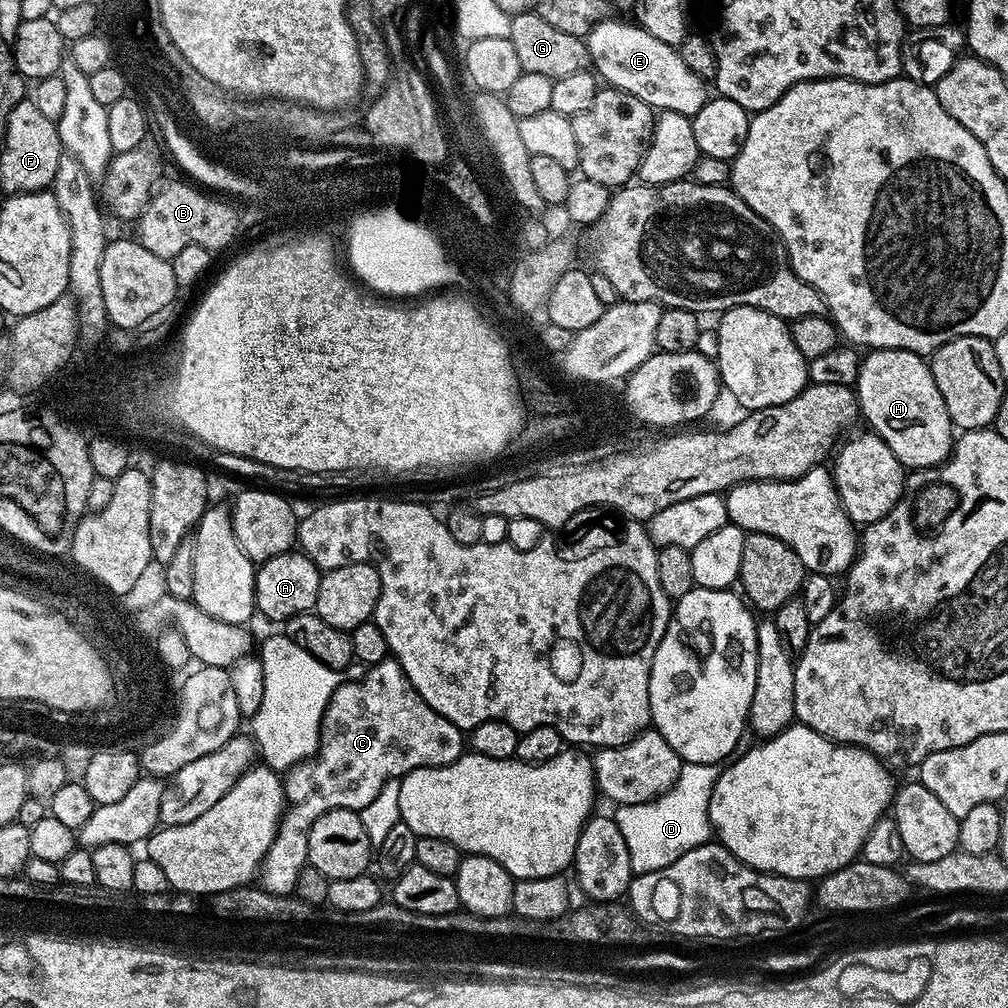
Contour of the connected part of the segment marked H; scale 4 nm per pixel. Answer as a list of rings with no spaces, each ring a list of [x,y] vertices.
[[[878,348],[869,351],[867,355],[861,359],[860,373],[854,385],[859,415],[868,419],[872,427],[869,429],[883,438],[888,449],[900,459],[905,469],[935,468],[943,464],[952,455],[954,427],[947,413],[946,402],[929,368],[929,361],[919,352],[901,348]]]

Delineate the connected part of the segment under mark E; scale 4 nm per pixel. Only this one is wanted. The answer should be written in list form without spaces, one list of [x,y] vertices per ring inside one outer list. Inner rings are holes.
[[[604,20],[586,37],[588,59],[595,75],[605,85],[642,98],[642,102],[654,110],[677,112],[689,118],[698,114],[710,99],[710,92],[704,89],[705,81],[686,66],[677,49],[666,46],[666,42],[658,42],[658,38],[639,23],[623,24],[621,20]]]

